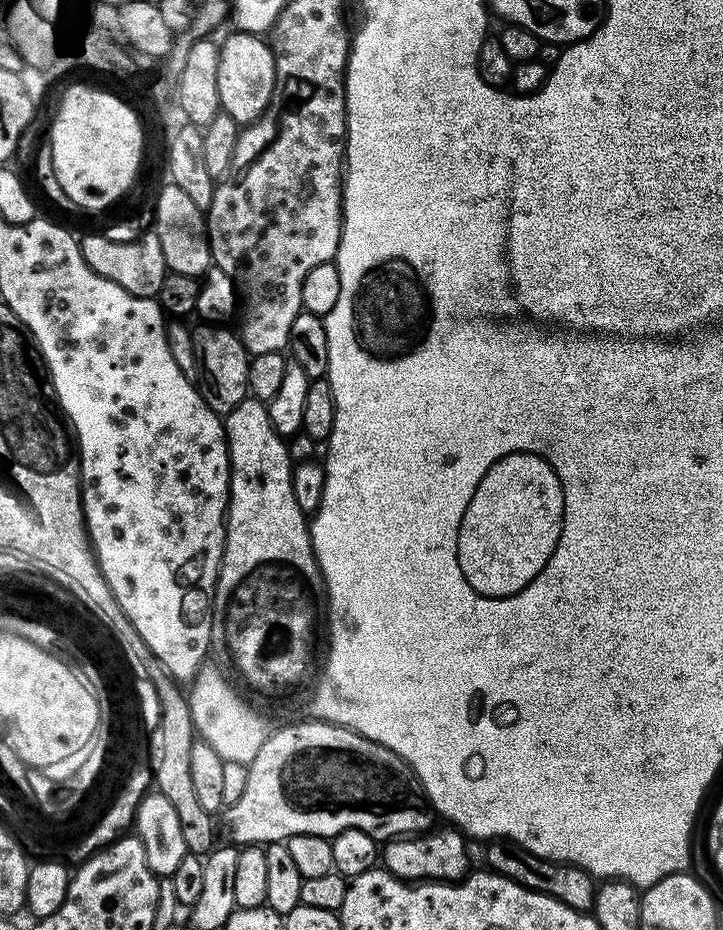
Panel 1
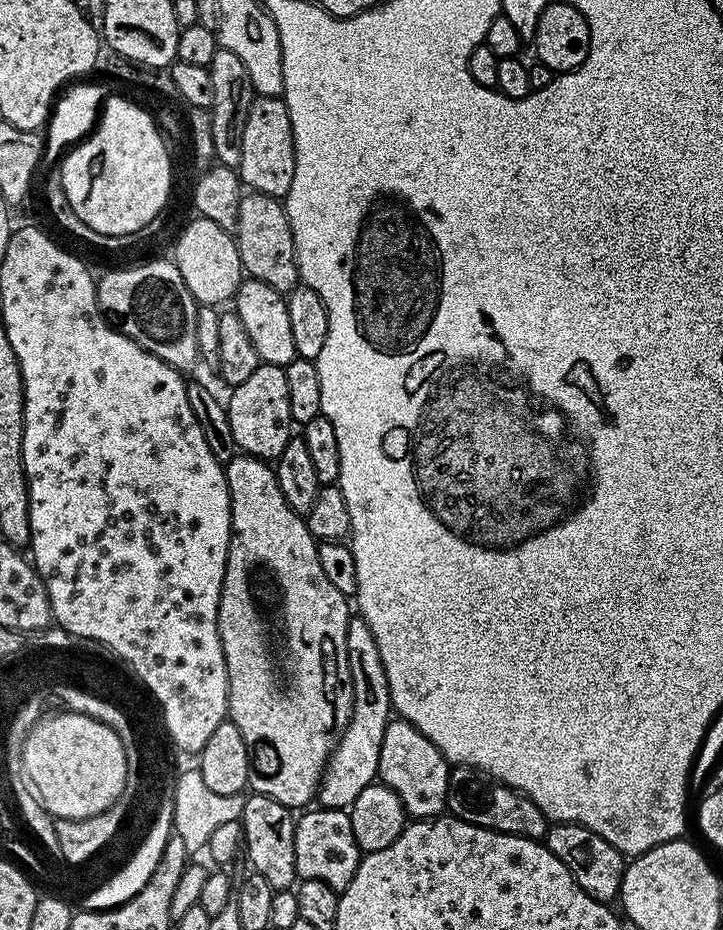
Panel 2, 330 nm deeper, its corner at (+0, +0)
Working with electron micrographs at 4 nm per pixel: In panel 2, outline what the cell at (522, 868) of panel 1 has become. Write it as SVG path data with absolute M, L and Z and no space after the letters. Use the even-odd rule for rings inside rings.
M456 766L448 774L448 806L447 811L462 822L470 822L470 826L478 826L486 830L495 830L502 834L514 834L522 838L543 841L547 837L550 821L544 811L522 792L496 781L493 776L479 772L476 768Z

